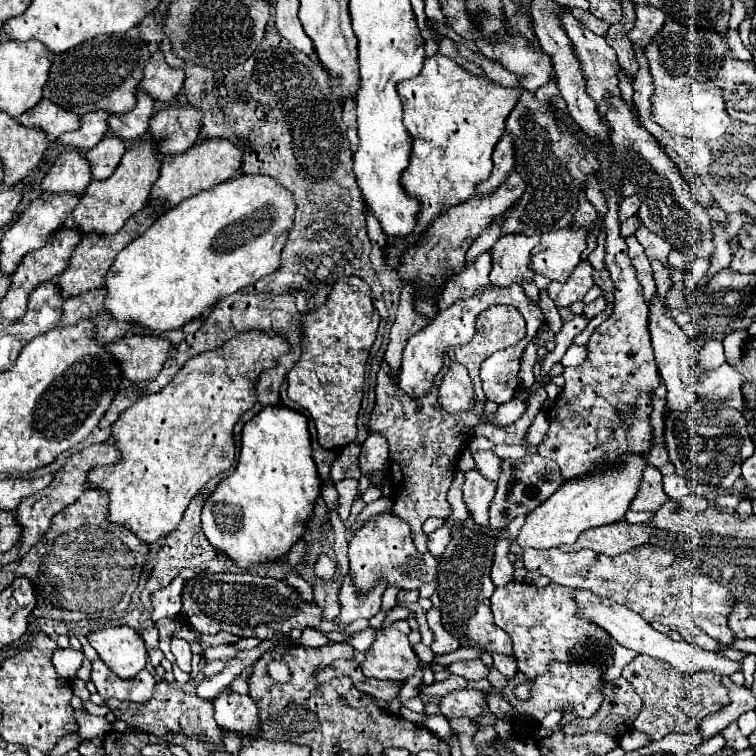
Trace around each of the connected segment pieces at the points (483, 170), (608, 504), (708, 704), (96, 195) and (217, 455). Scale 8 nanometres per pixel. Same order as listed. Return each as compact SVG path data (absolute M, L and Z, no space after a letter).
M440 54L430 56L424 62L424 68L416 78L398 82L396 90L398 90L400 98L406 100L404 126L406 126L410 138L412 138L410 164L402 172L400 184L402 184L402 188L408 196L418 200L420 212L416 216L416 228L414 228L412 234L388 240L382 256L384 256L384 262L390 270L398 268L398 260L402 258L402 252L406 252L406 248L410 248L410 244L414 244L414 240L418 240L418 236L422 236L422 230L430 228L430 224L442 212L448 212L450 208L470 200L476 194L476 186L490 176L490 172L492 172L492 150L494 150L496 142L500 140L500 136L504 134L504 128L506 128L504 120L512 112L512 108L518 102L518 96L522 92L520 88L504 88L504 86L494 84L488 78L474 76L474 74L466 72L464 68L460 68L450 58L440 56Z
M646 454L622 456L622 460L618 460L618 464L610 464L610 468L598 468L598 472L590 472L590 476L584 476L582 480L568 480L542 506L526 516L516 542L522 548L558 548L560 544L574 544L580 532L588 528L622 520L638 492L638 484L642 482L642 472L646 466Z
M636 656L624 670L622 676L634 686L638 696L642 696L642 710L634 720L634 728L646 732L652 740L660 740L668 732L690 732L700 726L700 722L722 710L730 698L728 688L722 686L720 676L714 674L684 674L674 670L660 658Z
M140 142L132 148L128 148L122 156L122 162L114 170L114 174L102 182L92 180L82 194L78 206L72 212L76 230L86 236L86 234L114 234L118 232L134 212L142 210L152 184L158 180L158 170L160 170L160 160L156 158L156 150L152 142Z
M246 332L228 340L222 348L198 354L188 360L174 380L160 392L150 394L134 402L120 418L112 424L112 444L120 450L120 462L114 466L100 466L88 472L86 486L104 490L110 498L108 522L126 526L142 542L152 544L158 538L170 534L180 524L190 500L206 486L208 480L228 472L234 462L234 424L250 410L256 402L254 384L262 370L272 368L276 358L290 350L288 342L278 334L266 332Z

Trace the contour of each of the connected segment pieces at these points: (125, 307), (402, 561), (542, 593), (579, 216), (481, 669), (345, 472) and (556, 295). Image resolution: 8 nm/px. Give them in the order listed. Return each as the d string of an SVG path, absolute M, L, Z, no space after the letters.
M236 176L180 202L116 256L104 280L104 308L108 316L114 316L118 322L142 326L154 334L182 328L202 316L218 298L254 284L280 266L280 250L292 226L292 216L292 194L274 184L270 176Z
M390 510L370 516L348 542L350 572L354 576L356 588L368 592L376 580L384 578L388 586L398 586L402 590L420 588L424 582L436 580L436 558L432 554L420 554L410 538L410 526L406 520L394 516Z
M512 580L506 586L498 586L490 598L492 614L498 628L506 630L514 642L514 658L518 670L528 678L542 676L548 664L558 662L596 662L612 650L612 636L606 636L598 624L586 624L578 616L578 604L574 604L576 590L550 582L544 588L538 588L528 582Z
M580 190L578 204L580 204L580 208L576 210L576 214L574 214L574 218L572 218L572 226L574 226L574 228L586 226L588 230L592 230L594 220L596 220L596 208L588 202L588 198L584 196L584 190Z
M462 660L462 662L454 662L448 666L448 670L452 674L458 674L466 680L482 680L482 678L488 678L490 670L488 666L484 666L480 660Z
M350 443L348 446L342 448L332 464L332 470L330 470L330 476L334 482L346 478L346 476L358 476L360 478L360 466L359 466L359 455L361 452L361 446L355 443Z
M582 260L566 282L550 282L548 296L554 300L556 306L570 306L576 300L582 300L594 284L592 272L592 264L588 260Z

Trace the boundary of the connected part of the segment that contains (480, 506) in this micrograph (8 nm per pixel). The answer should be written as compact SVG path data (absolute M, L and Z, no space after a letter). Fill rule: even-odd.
M478 470L466 472L464 480L464 502L468 506L470 518L474 518L474 524L486 526L488 524L488 508L494 498L496 484L482 478Z

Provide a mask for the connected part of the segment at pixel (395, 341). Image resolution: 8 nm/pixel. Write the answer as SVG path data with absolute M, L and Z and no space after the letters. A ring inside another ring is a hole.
M404 284L396 320L390 330L390 344L384 354L384 360L390 364L392 374L396 374L400 370L400 360L402 360L402 352L404 352L408 338L426 326L428 326L426 320L422 320L422 316L418 316L418 312L414 312L414 284Z

